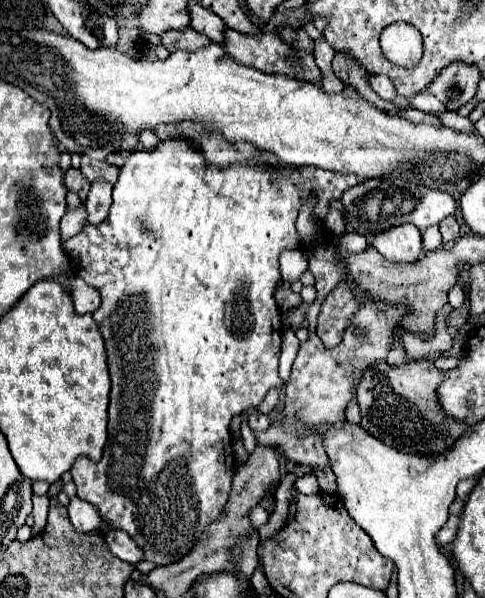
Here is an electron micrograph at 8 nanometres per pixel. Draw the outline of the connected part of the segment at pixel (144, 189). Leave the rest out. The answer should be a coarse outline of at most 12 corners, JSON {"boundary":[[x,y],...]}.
{"boundary":[[119,169],[63,241],[109,439],[71,469],[157,567],[227,503],[277,375],[279,253],[357,175]]}

